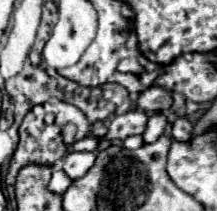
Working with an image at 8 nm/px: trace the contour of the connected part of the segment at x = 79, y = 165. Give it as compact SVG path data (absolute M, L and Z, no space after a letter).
M68 152L62 164L62 170L72 178L80 178L84 176L96 162L96 154L94 152Z

